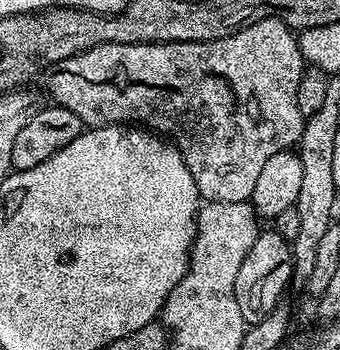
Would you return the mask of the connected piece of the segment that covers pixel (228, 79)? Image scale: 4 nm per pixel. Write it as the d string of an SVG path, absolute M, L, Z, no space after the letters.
M263 19L254 25L250 25L246 29L242 29L238 33L227 35L226 37L215 39L214 41L186 41L185 43L107 43L106 45L98 45L97 47L91 47L89 51L83 51L72 57L66 57L64 61L58 61L52 67L49 67L47 71L43 72L42 80L44 79L45 89L52 94L51 102L55 104L55 106L70 109L70 113L74 113L84 122L85 128L91 129L94 127L114 127L117 125L139 125L141 128L147 129L171 141L175 147L179 149L182 161L186 161L186 169L190 169L190 177L194 177L194 185L200 190L201 200L210 203L217 203L218 201L242 201L243 203L247 203L250 200L251 194L254 191L254 185L257 184L258 177L260 176L266 161L279 151L295 148L300 142L300 134L304 128L304 120L306 117L298 109L298 81L304 76L305 70L306 64L302 57L302 53L300 52L300 41L294 34L293 28L286 26L285 23L278 21L277 19Z

